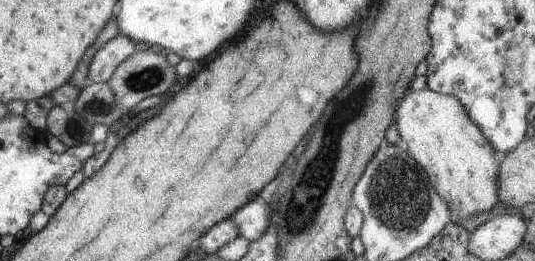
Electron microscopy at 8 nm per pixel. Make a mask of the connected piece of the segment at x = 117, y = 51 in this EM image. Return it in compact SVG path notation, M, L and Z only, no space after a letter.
M116 34L91 58L87 70L87 83L104 83L112 76L112 72L122 60L128 58L135 50L136 42Z

